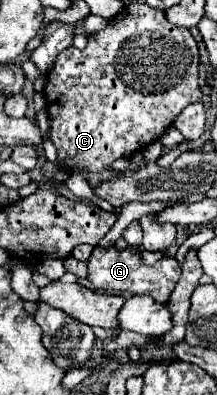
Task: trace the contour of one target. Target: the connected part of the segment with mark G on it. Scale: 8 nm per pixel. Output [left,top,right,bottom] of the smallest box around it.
[87,246,181,304]

